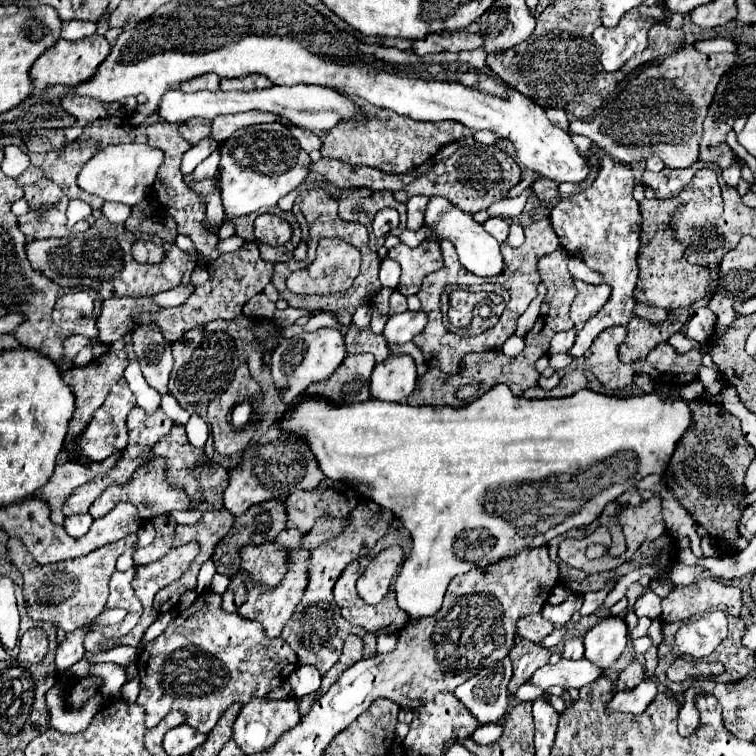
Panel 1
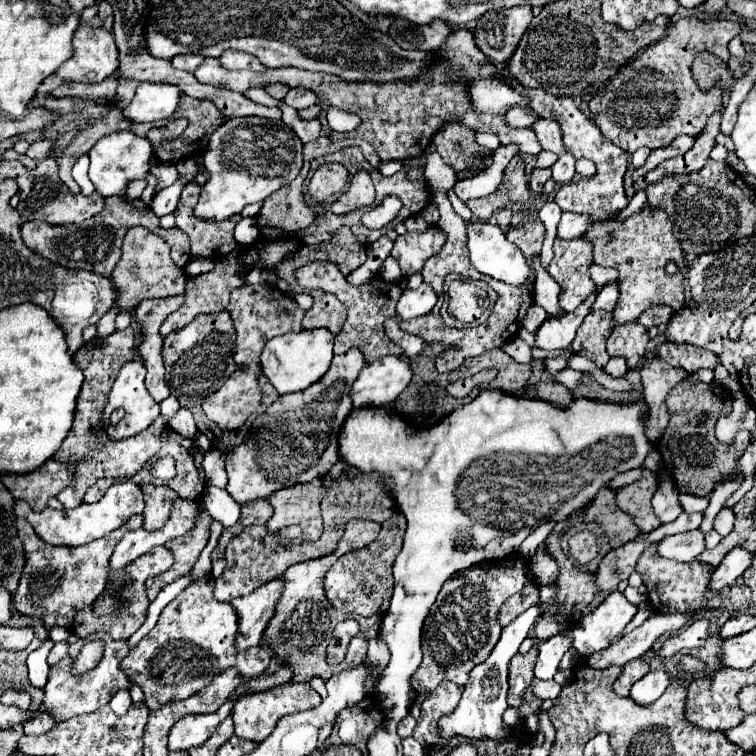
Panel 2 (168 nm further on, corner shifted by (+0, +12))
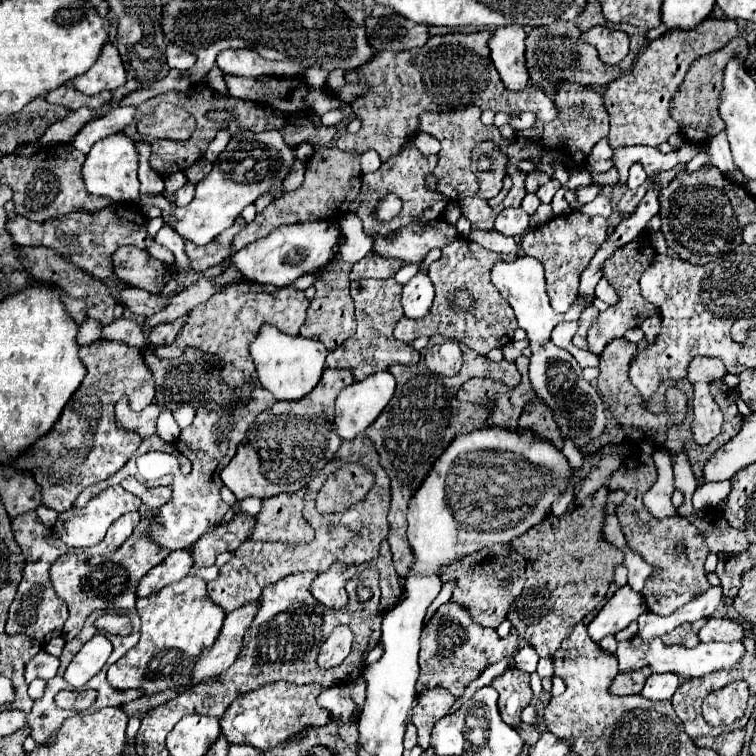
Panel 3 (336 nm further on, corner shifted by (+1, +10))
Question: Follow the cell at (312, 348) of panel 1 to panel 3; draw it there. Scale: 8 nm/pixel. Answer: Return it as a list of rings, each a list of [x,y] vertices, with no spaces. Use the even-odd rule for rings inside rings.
[[[266,324],[260,326],[256,340],[250,344],[250,356],[256,364],[256,374],[264,390],[274,394],[276,400],[300,400],[308,396],[316,388],[316,384],[322,378],[324,372],[324,360],[326,360],[326,346],[320,340],[308,340],[302,336],[288,336],[280,332],[278,328]]]

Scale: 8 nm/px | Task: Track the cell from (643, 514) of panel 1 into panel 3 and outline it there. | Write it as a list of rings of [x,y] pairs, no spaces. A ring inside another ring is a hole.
[[[588,500],[572,504],[560,518],[548,514],[538,526],[532,526],[510,542],[526,558],[526,584],[522,594],[512,602],[506,618],[540,658],[552,658],[562,640],[572,632],[572,626],[604,600],[614,566],[622,564],[622,552],[602,540],[602,526],[604,506]]]

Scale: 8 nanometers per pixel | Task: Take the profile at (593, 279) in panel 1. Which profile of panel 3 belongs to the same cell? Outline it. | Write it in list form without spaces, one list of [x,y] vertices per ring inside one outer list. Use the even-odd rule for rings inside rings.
[[[602,278],[602,280],[598,282],[598,286],[596,286],[596,298],[604,300],[604,302],[610,304],[610,306],[618,302],[618,294],[616,294],[616,290],[610,286],[610,282],[608,282],[606,278]]]

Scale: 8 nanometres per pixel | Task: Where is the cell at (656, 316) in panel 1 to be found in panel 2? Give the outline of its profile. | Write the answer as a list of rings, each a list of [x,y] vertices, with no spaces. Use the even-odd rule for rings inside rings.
[[[657,306],[649,308],[639,316],[639,324],[651,328],[651,326],[665,326],[673,316],[673,310],[669,306]]]

